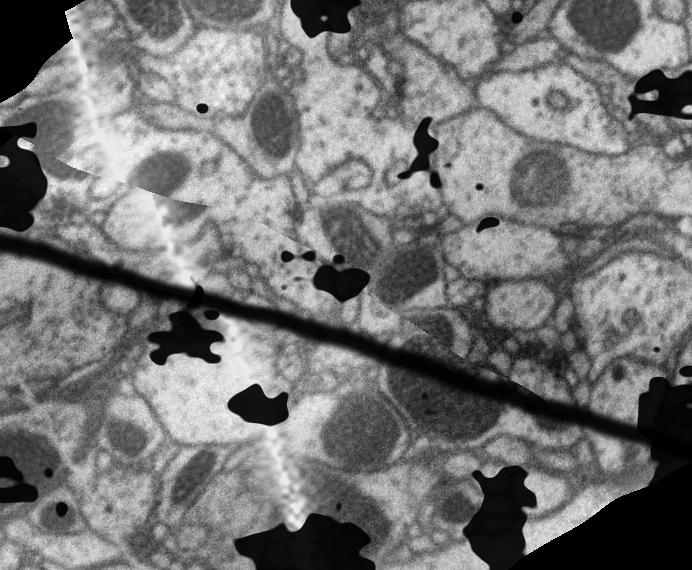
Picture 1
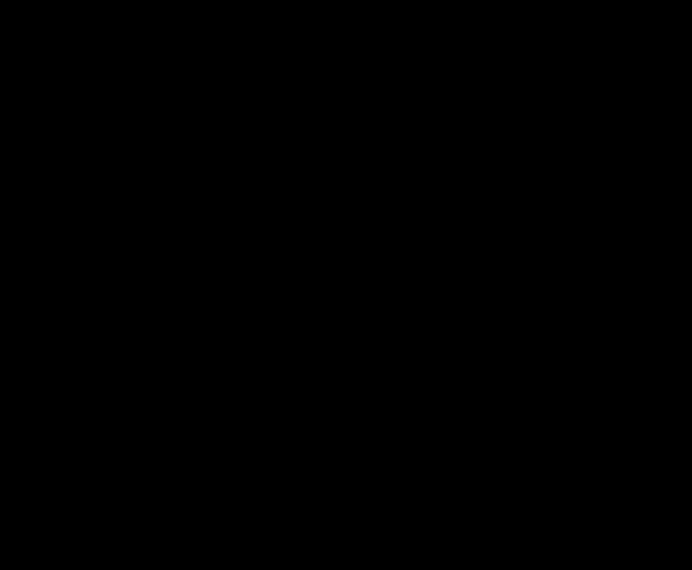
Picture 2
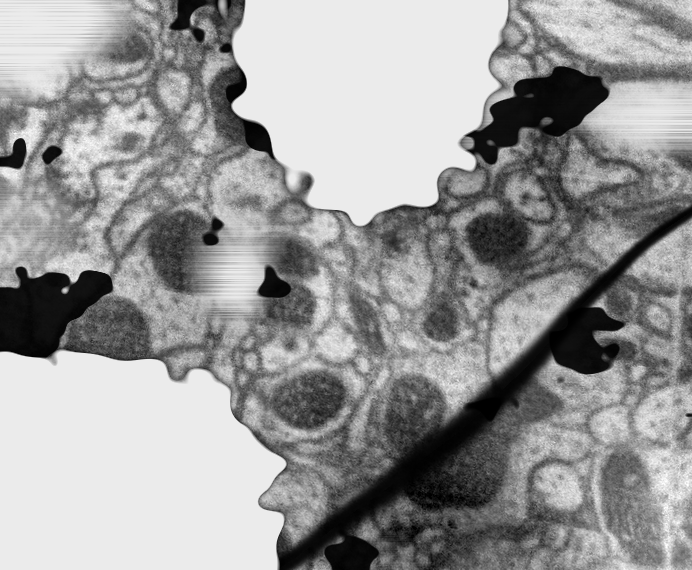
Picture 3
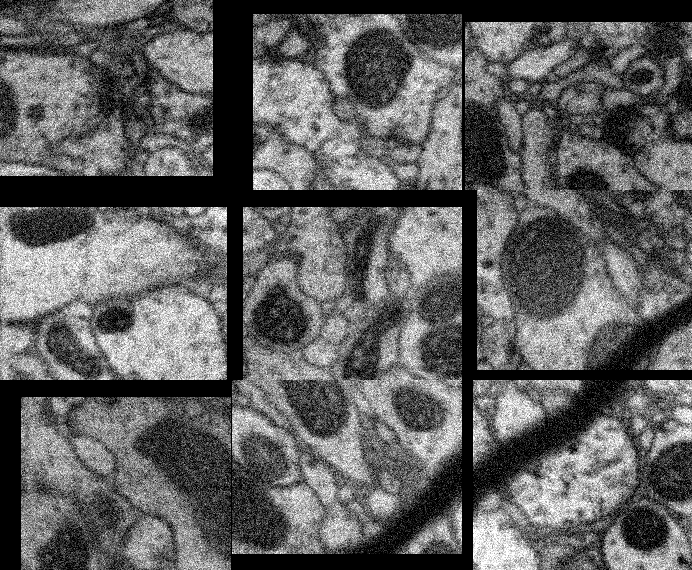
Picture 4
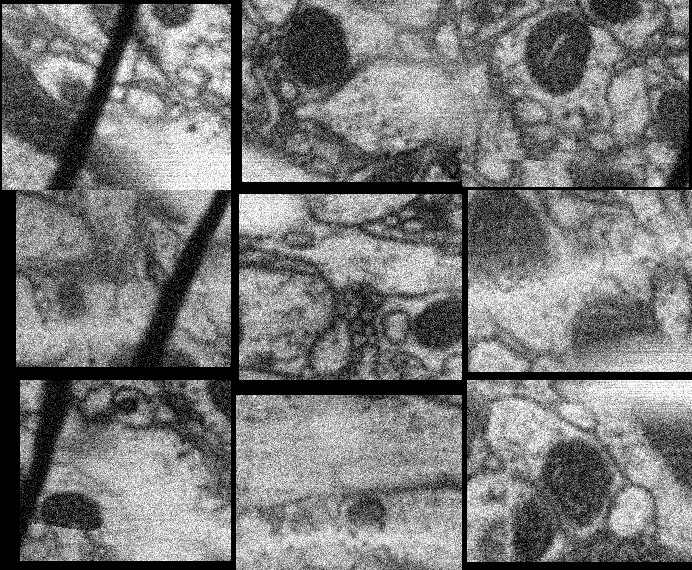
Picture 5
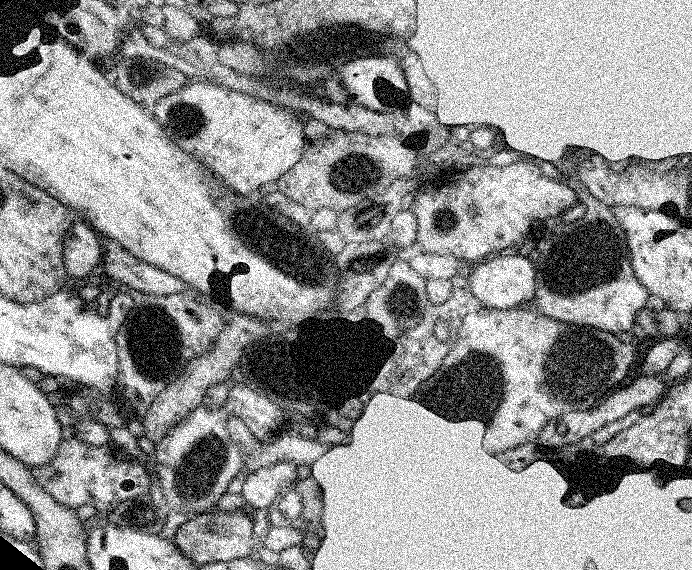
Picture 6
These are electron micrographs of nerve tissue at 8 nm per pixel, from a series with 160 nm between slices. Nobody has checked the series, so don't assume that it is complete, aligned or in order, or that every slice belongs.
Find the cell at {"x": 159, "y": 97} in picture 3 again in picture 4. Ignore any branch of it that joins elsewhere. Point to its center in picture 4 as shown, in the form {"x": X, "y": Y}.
{"x": 539, "y": 133}

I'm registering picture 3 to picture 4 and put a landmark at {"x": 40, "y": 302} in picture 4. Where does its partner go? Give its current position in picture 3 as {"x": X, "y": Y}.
{"x": 642, "y": 277}

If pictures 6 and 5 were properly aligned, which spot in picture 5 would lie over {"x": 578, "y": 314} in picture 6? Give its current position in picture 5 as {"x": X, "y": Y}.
{"x": 348, "y": 11}

